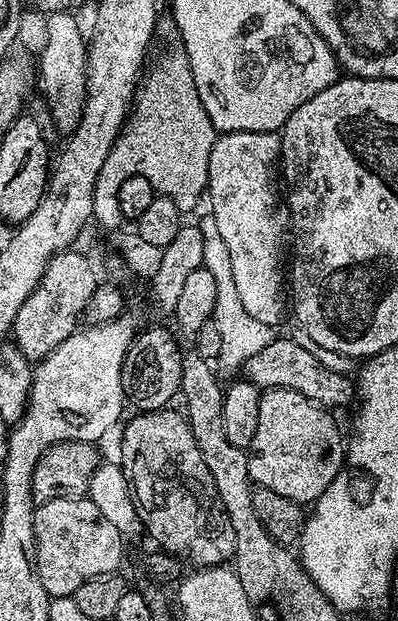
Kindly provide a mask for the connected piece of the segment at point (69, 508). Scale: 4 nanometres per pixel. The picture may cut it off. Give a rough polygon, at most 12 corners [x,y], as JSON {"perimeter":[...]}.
{"perimeter":[[87,497],[35,507],[53,599],[112,575],[123,536]]}

